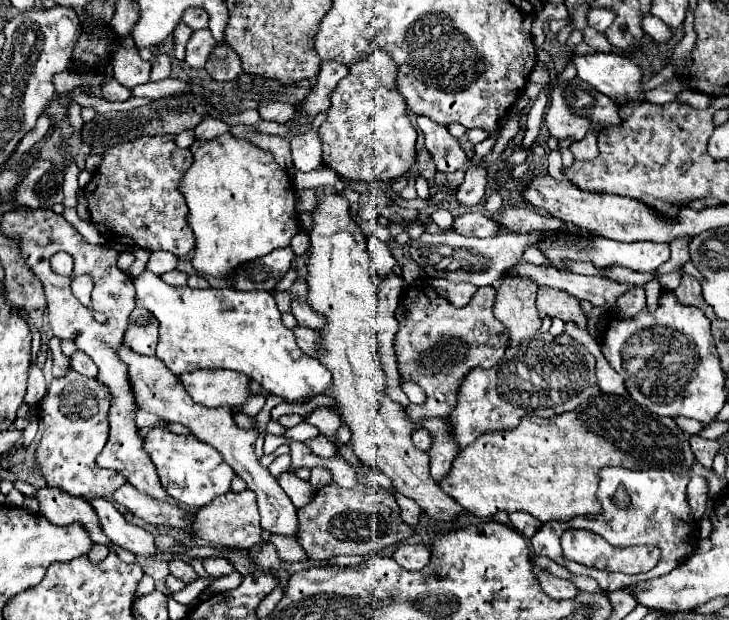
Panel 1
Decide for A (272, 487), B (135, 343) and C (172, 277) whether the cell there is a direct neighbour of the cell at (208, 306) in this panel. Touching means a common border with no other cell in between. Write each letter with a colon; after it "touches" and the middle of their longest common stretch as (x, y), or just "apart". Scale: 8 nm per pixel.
A: touches (165, 366)
B: touches (157, 321)
C: touches (170, 283)

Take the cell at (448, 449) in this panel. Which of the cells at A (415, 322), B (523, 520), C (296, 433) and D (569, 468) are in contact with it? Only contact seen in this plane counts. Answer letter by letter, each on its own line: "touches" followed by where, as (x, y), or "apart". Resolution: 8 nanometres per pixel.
A: touches (431, 418)
B: apart
C: apart
D: touches (450, 466)

